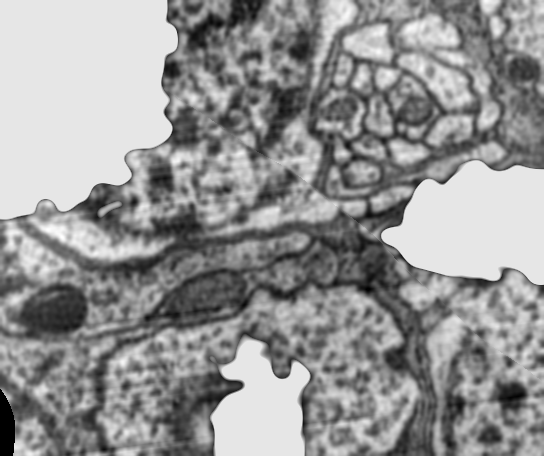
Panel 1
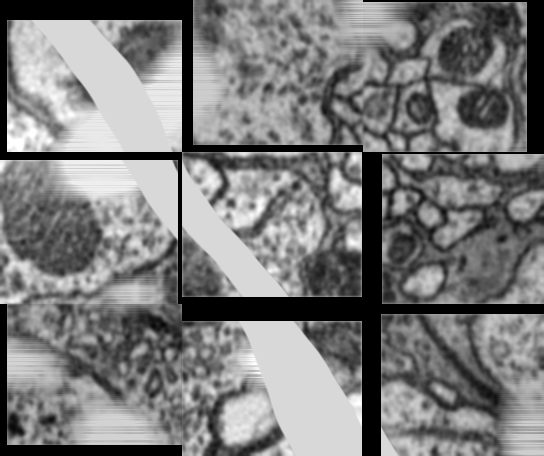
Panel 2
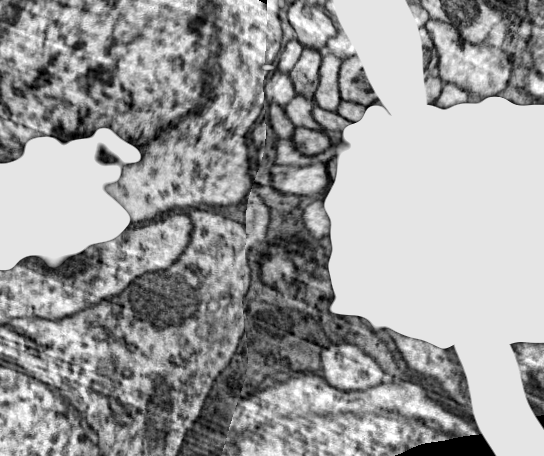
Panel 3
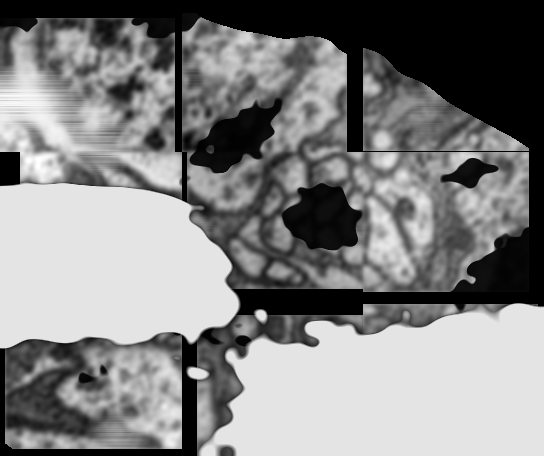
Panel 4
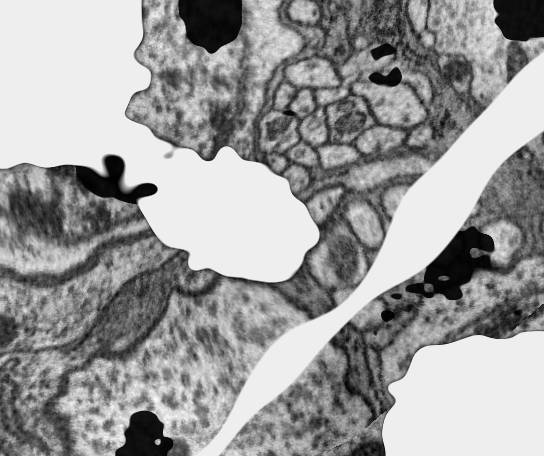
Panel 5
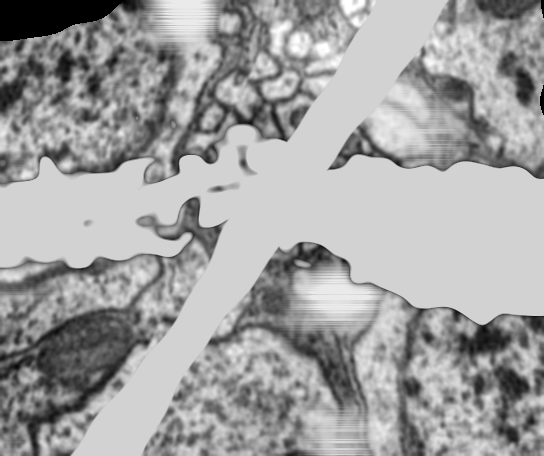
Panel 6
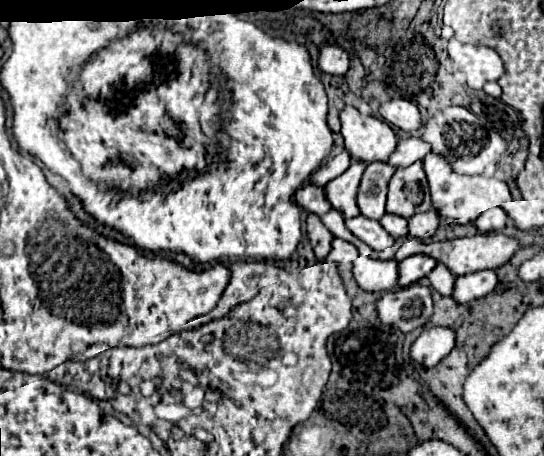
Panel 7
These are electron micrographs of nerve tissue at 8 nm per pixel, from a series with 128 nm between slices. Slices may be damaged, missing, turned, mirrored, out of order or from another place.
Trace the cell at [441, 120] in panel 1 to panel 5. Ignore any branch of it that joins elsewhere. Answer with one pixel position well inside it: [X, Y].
[380, 140]

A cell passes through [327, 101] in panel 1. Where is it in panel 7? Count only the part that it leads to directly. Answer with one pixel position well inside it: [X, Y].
[314, 198]

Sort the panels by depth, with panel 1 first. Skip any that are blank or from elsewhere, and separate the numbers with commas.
1, 5, 6, 4, 3, 7, 2

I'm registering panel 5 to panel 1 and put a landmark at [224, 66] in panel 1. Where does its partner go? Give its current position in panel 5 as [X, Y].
[165, 87]

